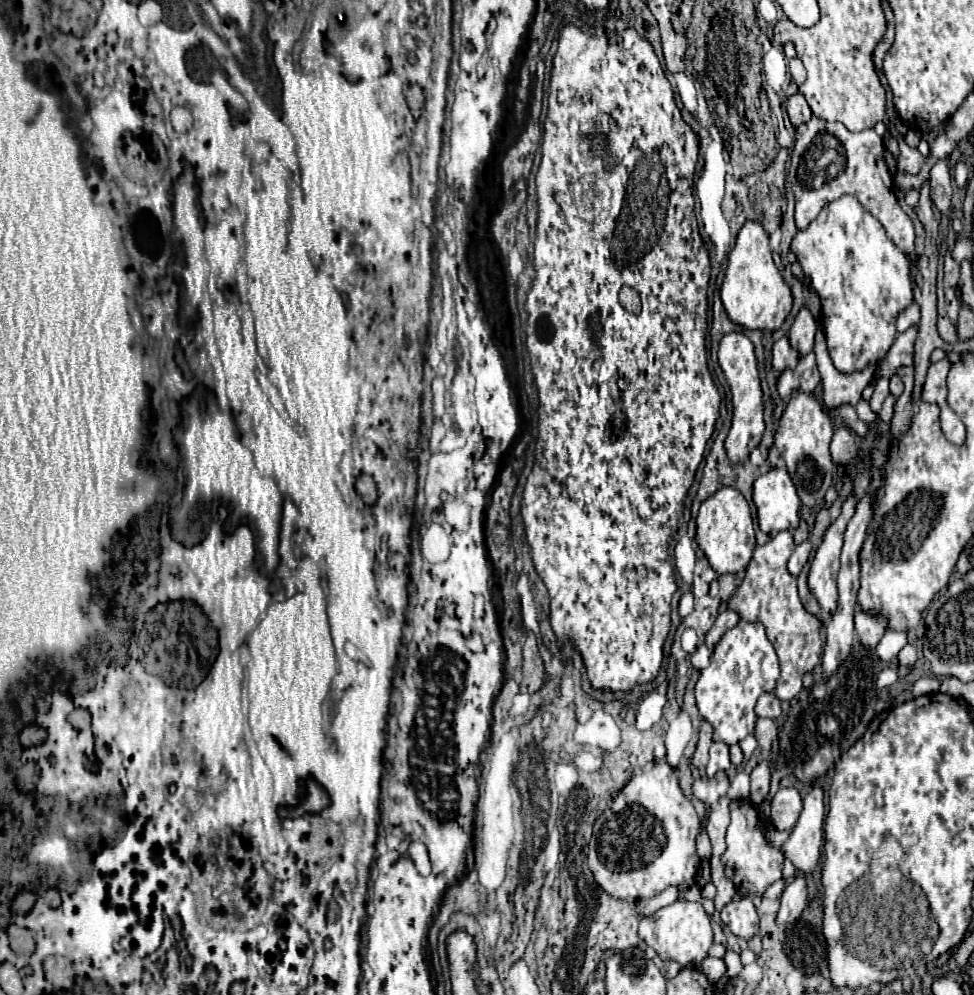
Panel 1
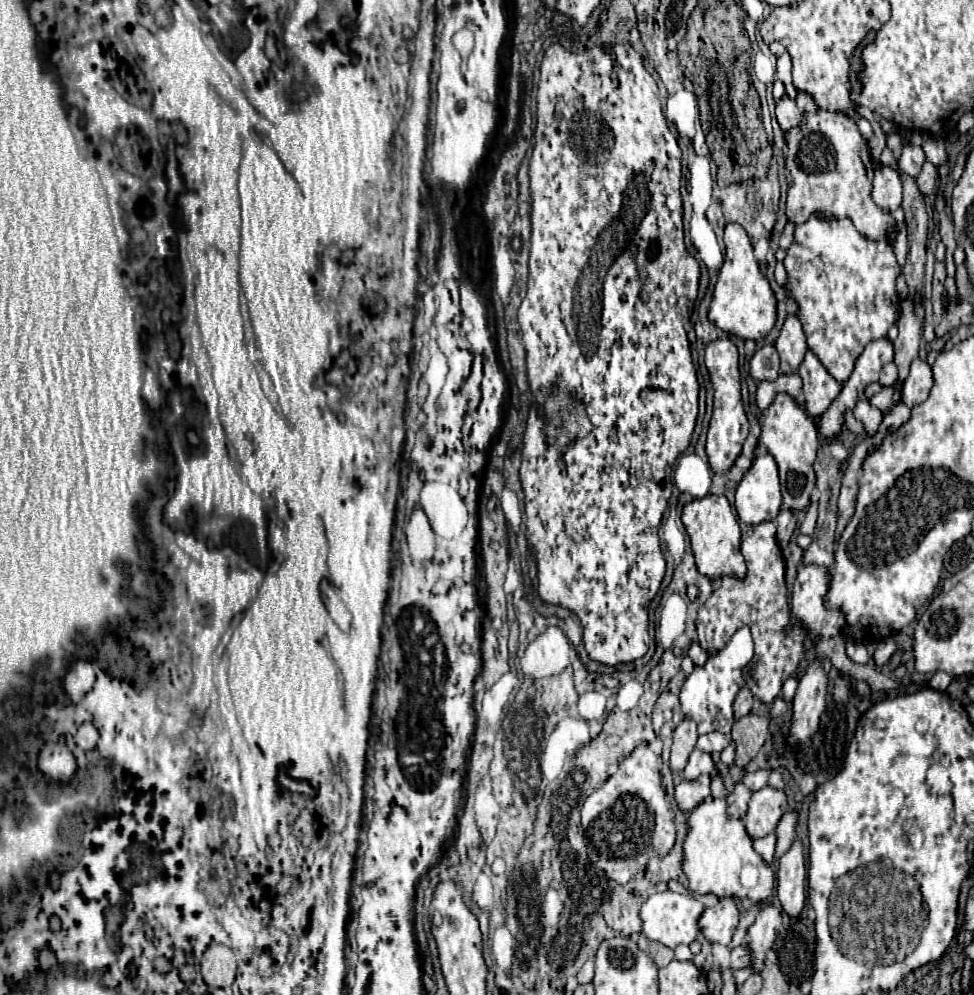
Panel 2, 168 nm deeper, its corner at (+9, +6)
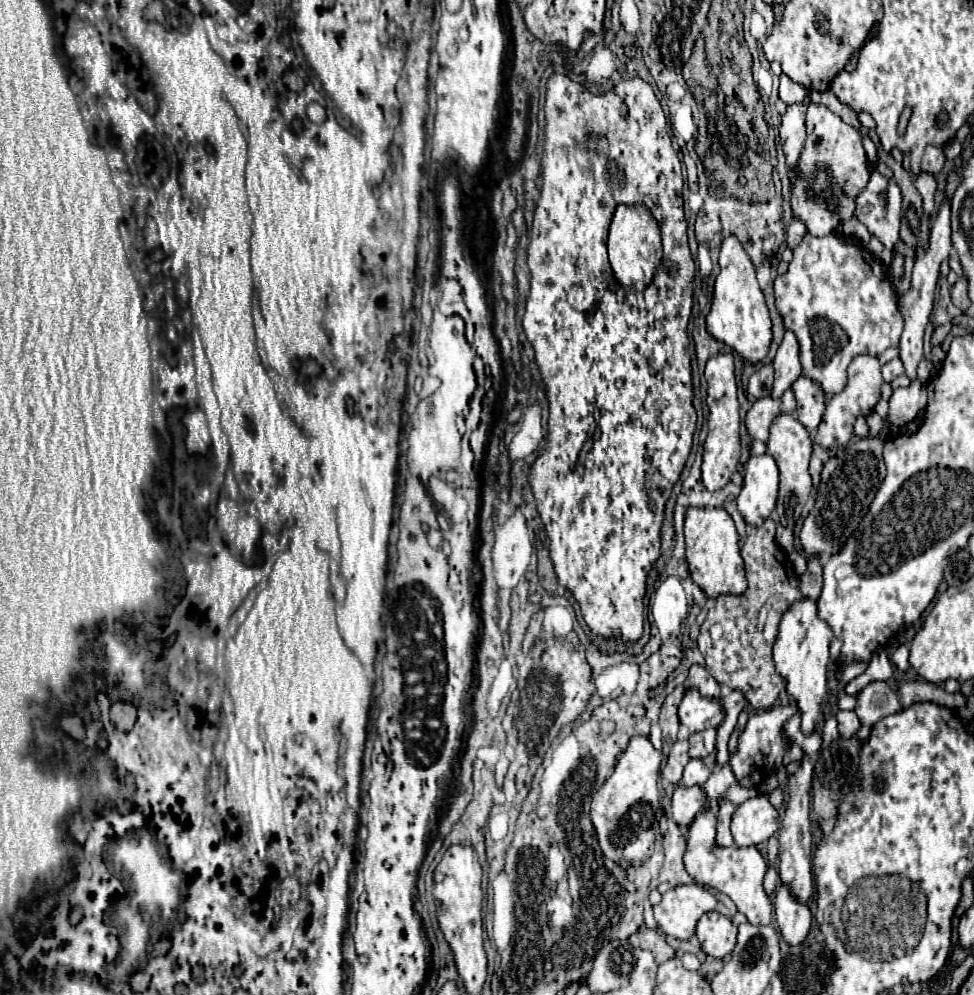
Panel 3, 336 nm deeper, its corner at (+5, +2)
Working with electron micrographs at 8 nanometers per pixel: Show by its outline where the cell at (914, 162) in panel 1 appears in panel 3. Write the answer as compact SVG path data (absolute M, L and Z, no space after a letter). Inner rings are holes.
M929 145L925 149L925 155L923 155L923 163L921 163L921 171L925 173L939 173L943 167L945 167L945 153L943 153L943 147L933 147Z

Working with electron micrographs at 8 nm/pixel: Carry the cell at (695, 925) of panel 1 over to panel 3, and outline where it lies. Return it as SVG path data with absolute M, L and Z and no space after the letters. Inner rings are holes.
M699 883L677 885L663 893L663 899L655 911L659 929L677 939L691 939L695 935L695 923L701 915L717 907L715 895Z

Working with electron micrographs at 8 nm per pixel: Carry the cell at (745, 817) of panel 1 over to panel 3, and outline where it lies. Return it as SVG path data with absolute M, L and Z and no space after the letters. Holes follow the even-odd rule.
M705 809L701 815L695 817L689 829L687 851L685 851L685 869L687 873L705 887L713 887L731 897L751 925L769 925L773 921L773 903L771 897L765 893L763 877L767 873L767 861L757 851L757 847L715 847L715 811Z

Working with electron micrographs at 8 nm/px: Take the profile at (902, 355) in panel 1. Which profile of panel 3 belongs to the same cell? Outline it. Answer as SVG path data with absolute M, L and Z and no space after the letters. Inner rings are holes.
M857 355L853 359L853 363L849 365L847 369L847 385L841 393L833 395L829 401L827 401L827 407L825 407L825 415L817 427L817 437L815 437L815 443L823 449L833 449L833 447L845 447L853 435L853 423L857 417L865 417L869 415L877 401L881 399L881 387L883 387L883 377L881 377L881 365L879 365L879 359L877 357L871 357L871 355Z

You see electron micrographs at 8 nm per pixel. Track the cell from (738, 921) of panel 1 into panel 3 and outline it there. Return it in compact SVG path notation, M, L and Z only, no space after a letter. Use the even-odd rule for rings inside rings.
M717 911L705 913L697 921L695 937L701 943L701 949L713 957L713 959L723 959L729 955L735 947L737 939L737 927L731 923L731 919L719 915Z

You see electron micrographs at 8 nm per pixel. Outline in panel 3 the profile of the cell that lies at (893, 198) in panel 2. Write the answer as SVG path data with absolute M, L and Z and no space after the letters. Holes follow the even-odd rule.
M873 170L865 191L857 195L855 219L863 223L889 251L899 243L901 225L901 191L895 179L887 179Z

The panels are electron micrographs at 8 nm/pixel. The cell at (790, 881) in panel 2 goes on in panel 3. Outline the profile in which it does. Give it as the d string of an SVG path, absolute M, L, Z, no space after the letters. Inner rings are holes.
M781 885L775 895L775 915L777 915L777 931L781 933L787 945L801 945L809 933L811 911L807 905L793 899L791 891Z

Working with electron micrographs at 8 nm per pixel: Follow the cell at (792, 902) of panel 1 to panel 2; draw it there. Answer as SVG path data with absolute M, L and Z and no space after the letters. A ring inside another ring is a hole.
M767 903L755 917L755 923L749 927L749 949L751 949L751 965L753 971L763 969L763 959L769 947L773 945L779 929L783 925L783 911L779 903Z

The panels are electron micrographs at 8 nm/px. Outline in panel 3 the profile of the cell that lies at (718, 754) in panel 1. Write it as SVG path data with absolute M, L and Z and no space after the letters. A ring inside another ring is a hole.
M691 759L683 771L683 785L685 787L693 787L693 785L703 785L707 781L707 777L711 775L711 771L705 767L705 763L701 759Z

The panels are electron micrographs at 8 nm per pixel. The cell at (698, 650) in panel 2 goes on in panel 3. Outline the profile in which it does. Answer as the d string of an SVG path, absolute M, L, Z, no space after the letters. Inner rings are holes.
M691 667L689 669L689 677L687 677L687 689L695 689L699 691L701 697L711 699L711 697L719 697L719 685L717 681L711 677L711 673L705 667Z

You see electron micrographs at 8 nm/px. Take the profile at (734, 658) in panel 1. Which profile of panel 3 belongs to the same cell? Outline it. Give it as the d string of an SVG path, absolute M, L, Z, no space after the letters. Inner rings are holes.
M685 691L685 697L679 705L679 721L691 733L719 727L719 723L723 721L719 699L703 699L697 691Z

